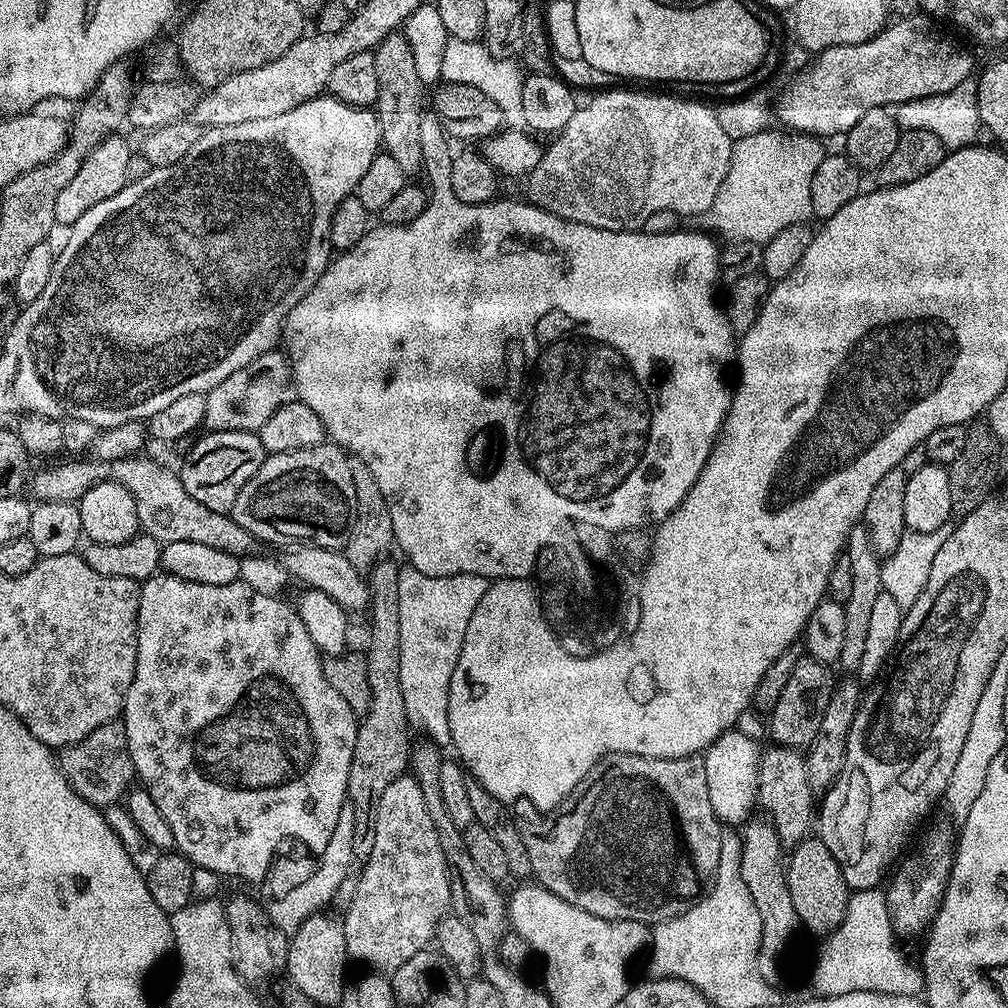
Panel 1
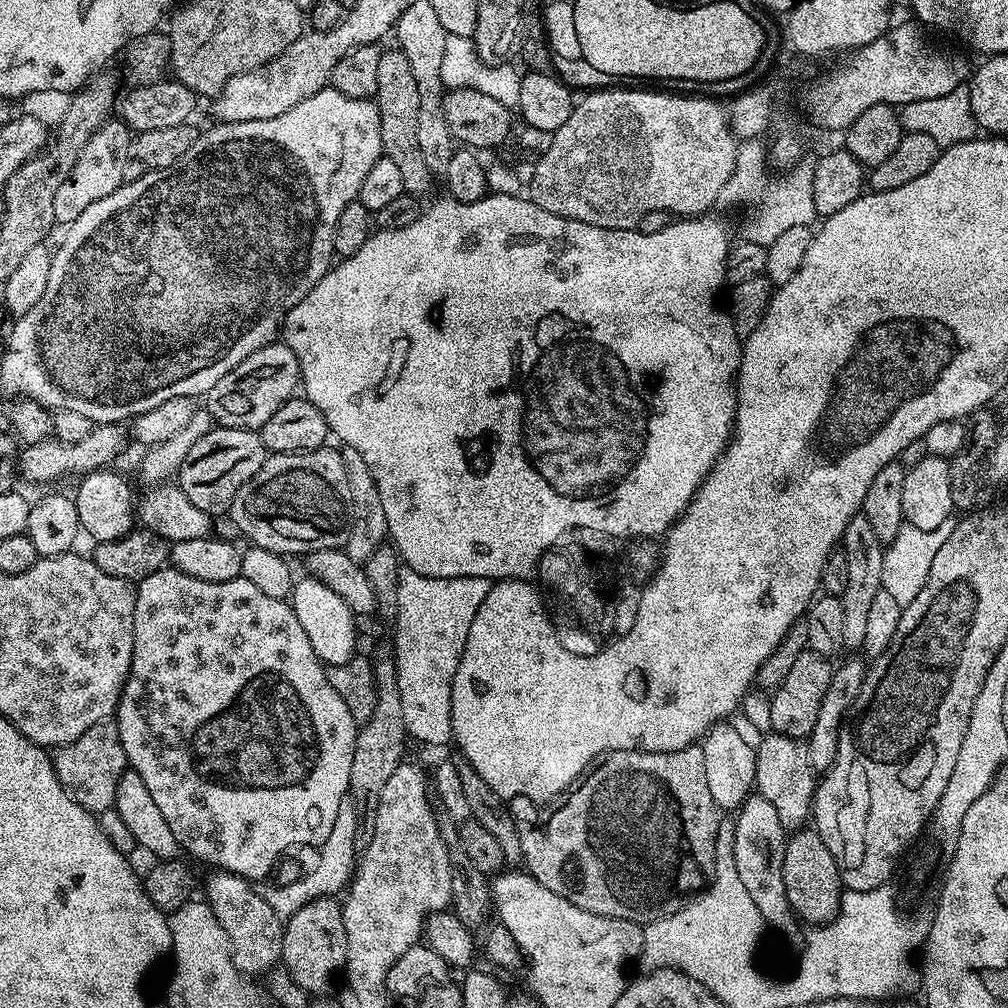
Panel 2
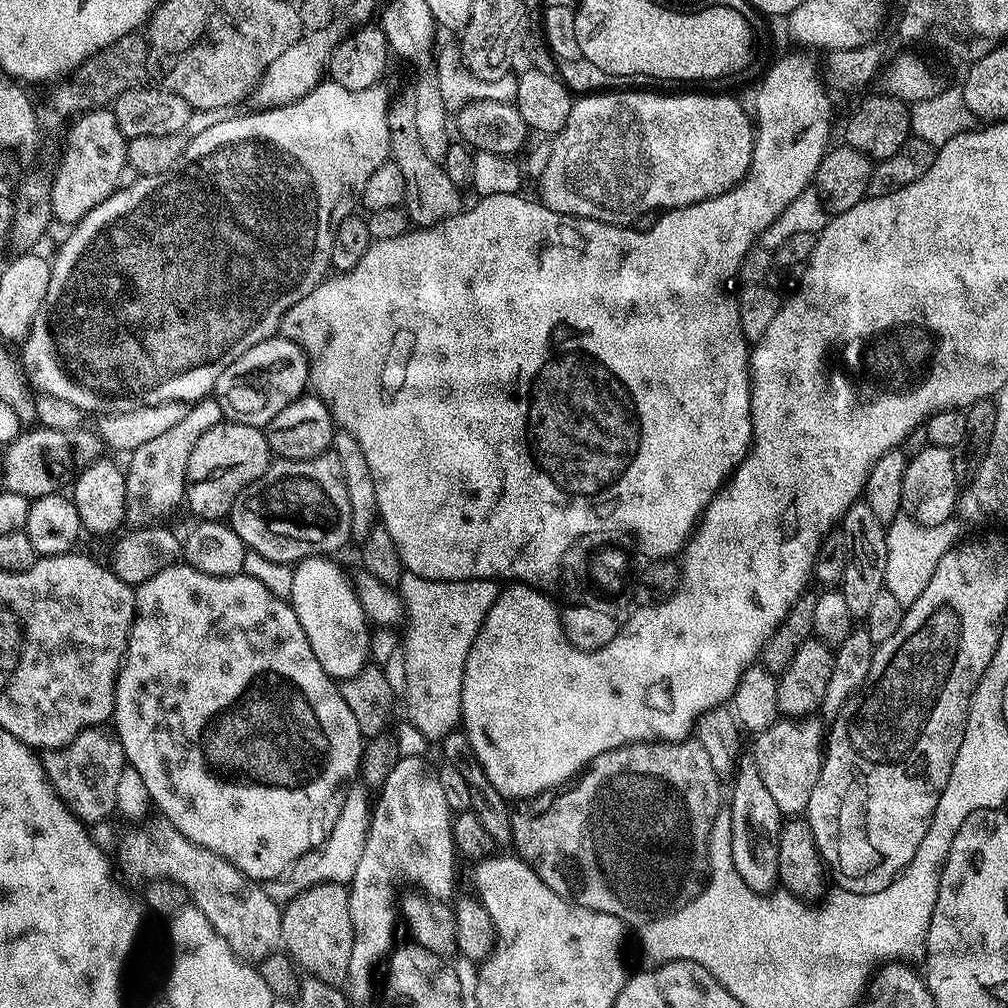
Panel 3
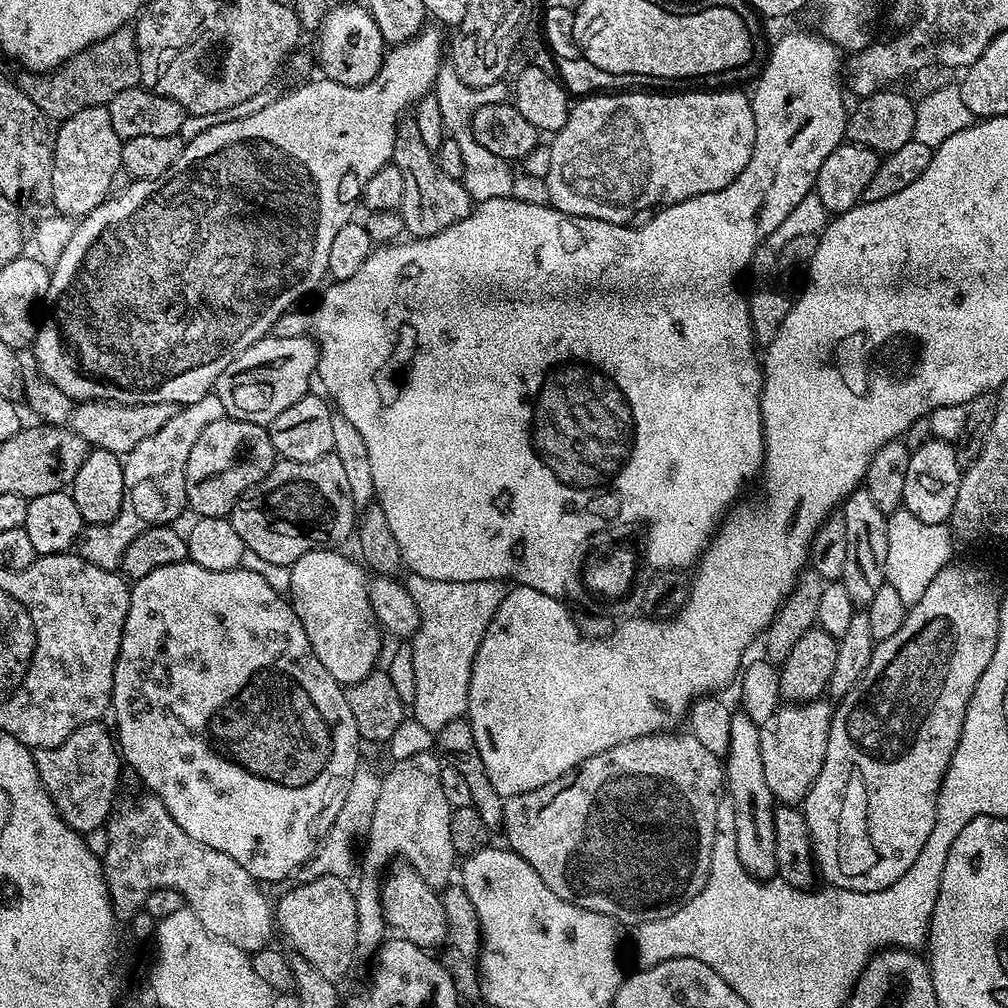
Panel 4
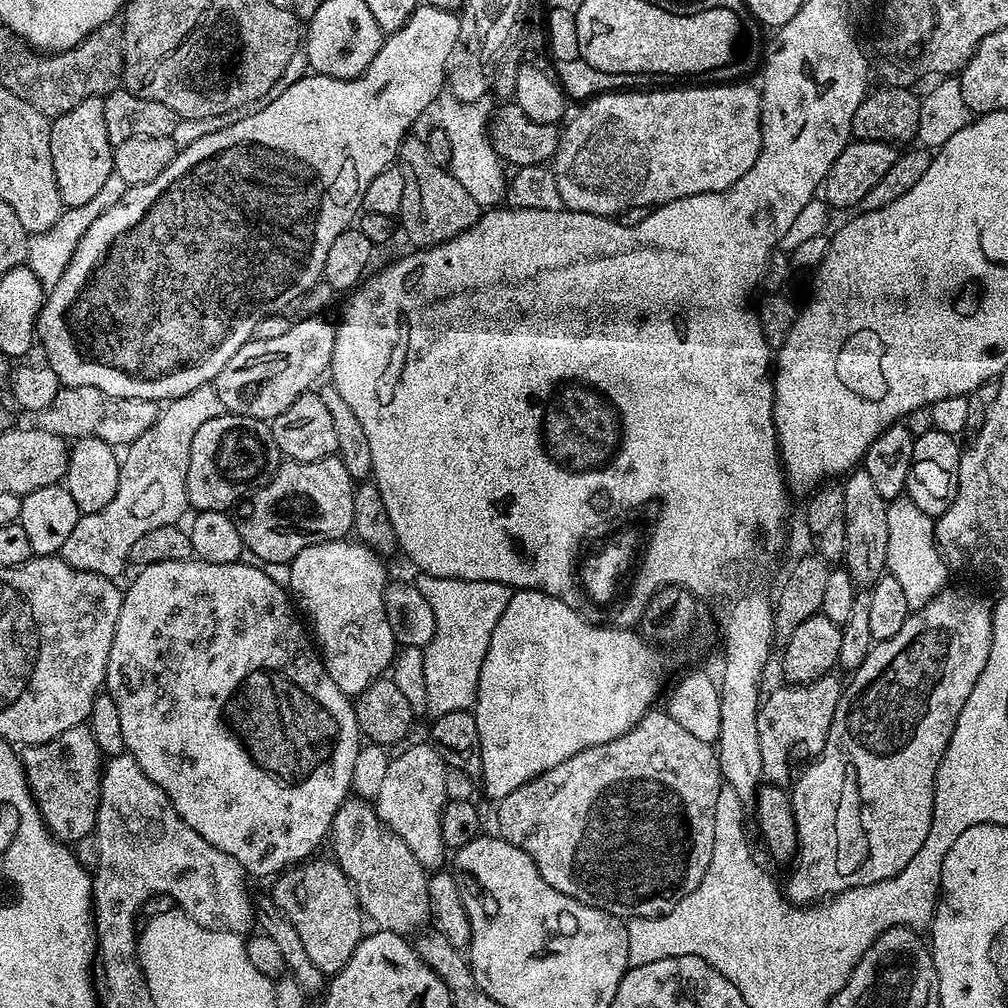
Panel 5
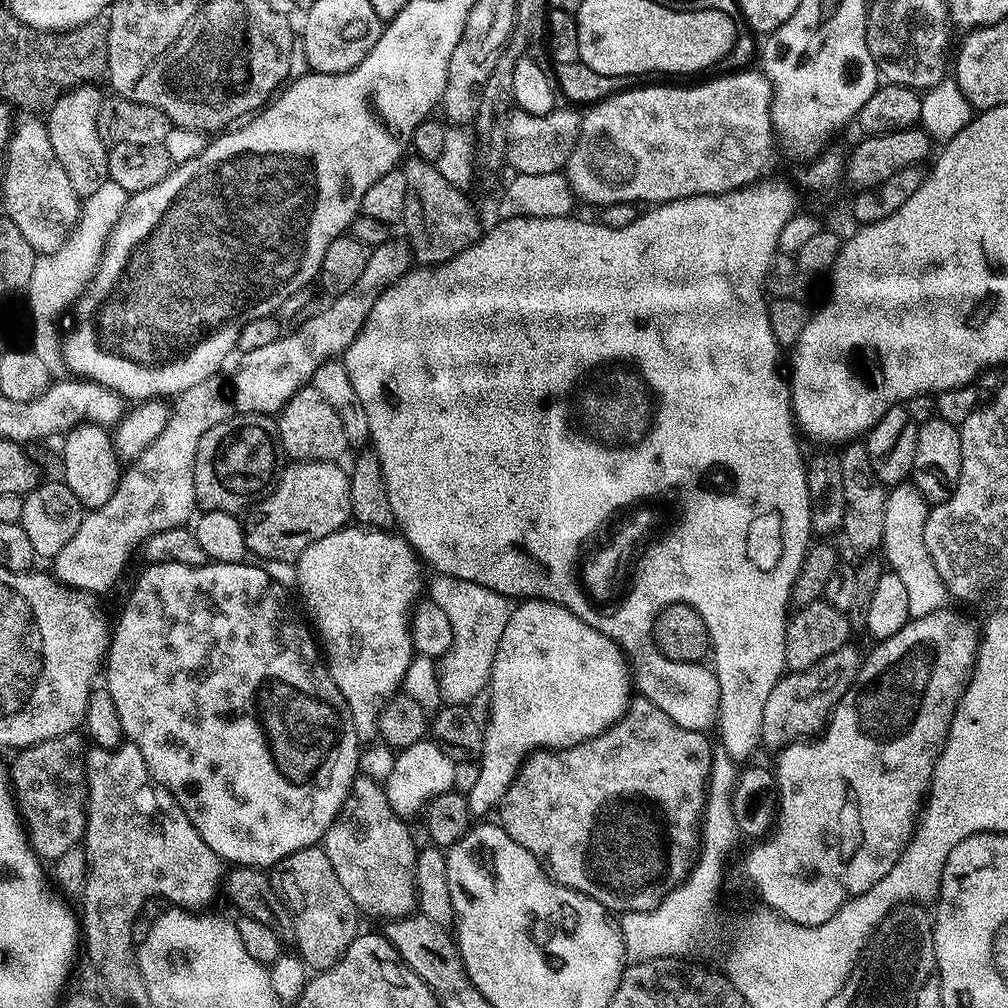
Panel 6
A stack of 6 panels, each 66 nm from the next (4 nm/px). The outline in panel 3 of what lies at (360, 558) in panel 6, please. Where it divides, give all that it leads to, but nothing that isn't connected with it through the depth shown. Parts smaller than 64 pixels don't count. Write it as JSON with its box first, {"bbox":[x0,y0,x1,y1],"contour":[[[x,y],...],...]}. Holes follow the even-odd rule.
{"bbox":[290,554,370,682],"contour":[[[308,554],[308,557],[299,565],[293,567],[294,586],[290,603],[294,614],[298,614],[298,622],[302,622],[302,630],[306,630],[306,639],[310,641],[310,650],[314,650],[314,658],[322,665],[322,670],[339,682],[353,677],[358,670],[362,670],[369,663],[368,656],[368,628],[370,621],[364,616],[362,606],[356,597],[356,590],[352,587],[349,577],[335,564],[335,559],[325,558],[320,554]]]}

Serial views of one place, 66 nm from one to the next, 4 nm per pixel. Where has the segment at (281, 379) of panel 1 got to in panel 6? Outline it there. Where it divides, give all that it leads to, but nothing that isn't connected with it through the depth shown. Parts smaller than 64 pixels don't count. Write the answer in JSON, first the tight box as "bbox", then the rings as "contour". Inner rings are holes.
{"bbox":[230,238,414,416],"contour":[[[389,238],[385,244],[369,251],[368,265],[366,270],[362,270],[362,278],[358,278],[358,282],[354,282],[350,290],[329,299],[328,308],[321,312],[313,311],[303,321],[305,324],[301,328],[283,334],[276,342],[270,343],[270,346],[243,353],[239,357],[240,365],[232,376],[232,392],[230,388],[230,400],[235,411],[240,414],[253,412],[263,416],[279,413],[288,399],[311,381],[318,366],[348,351],[352,339],[360,333],[361,326],[366,322],[368,311],[376,297],[393,280],[407,274],[413,260],[414,257],[403,239]]]}

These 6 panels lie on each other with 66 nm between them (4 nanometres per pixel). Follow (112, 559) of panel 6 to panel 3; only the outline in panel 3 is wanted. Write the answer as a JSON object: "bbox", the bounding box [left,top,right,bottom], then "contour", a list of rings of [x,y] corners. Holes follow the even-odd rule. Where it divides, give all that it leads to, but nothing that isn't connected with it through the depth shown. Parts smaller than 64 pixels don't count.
{"bbox":[124,398,224,522],"contour":[[[214,398],[195,401],[189,407],[186,418],[166,434],[153,438],[150,442],[138,446],[127,457],[124,481],[126,482],[126,498],[128,499],[127,515],[136,522],[156,522],[159,516],[167,514],[171,508],[184,504],[184,483],[186,482],[186,466],[190,462],[190,454],[194,446],[198,446],[198,438],[206,434],[214,425],[224,420],[222,410]]]}

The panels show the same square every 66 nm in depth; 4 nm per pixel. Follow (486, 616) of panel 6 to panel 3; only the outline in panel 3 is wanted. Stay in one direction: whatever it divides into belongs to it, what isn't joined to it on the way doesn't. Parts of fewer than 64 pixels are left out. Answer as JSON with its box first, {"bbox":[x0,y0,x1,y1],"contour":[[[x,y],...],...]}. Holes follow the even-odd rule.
{"bbox":[398,571,502,742],"contour":[[[405,571],[398,591],[406,621],[402,647],[406,686],[402,699],[408,707],[409,722],[426,739],[439,742],[457,731],[461,723],[462,674],[466,670],[466,658],[502,588],[495,580],[431,580]]]}

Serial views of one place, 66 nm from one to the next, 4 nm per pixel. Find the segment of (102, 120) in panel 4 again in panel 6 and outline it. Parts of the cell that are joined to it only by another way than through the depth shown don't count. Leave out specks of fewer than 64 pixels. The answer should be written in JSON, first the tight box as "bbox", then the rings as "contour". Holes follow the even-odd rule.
{"bbox":[46,83,109,198],"contour":[[[91,83],[71,88],[59,96],[46,112],[50,146],[54,146],[54,154],[58,162],[62,162],[62,170],[66,170],[66,178],[70,178],[70,186],[81,198],[92,194],[108,179],[109,145],[98,134],[98,110],[102,93],[96,87],[95,83]]]}

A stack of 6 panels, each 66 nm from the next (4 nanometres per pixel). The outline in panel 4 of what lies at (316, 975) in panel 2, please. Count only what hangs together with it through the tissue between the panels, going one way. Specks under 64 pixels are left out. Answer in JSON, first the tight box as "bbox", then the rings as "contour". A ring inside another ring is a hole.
{"bbox":[274,876,358,982],"contour":[[[316,876],[312,880],[296,882],[296,885],[274,904],[274,920],[278,932],[288,939],[295,955],[306,958],[318,974],[340,982],[358,960],[356,950],[356,897],[348,889],[349,881],[342,876]]]}

